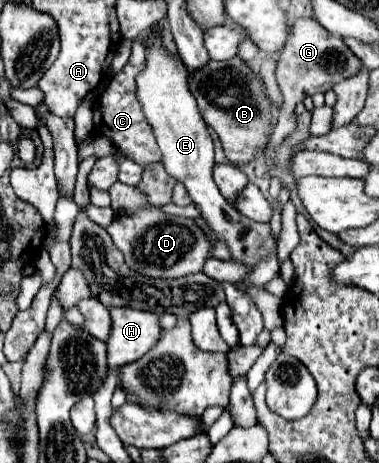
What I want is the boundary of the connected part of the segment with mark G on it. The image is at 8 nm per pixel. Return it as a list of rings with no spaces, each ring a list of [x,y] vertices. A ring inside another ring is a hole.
[[[297,18],[293,22],[291,34],[287,36],[285,46],[277,56],[277,84],[285,98],[285,108],[279,113],[278,121],[270,138],[270,154],[272,154],[296,128],[295,104],[305,96],[313,96],[315,92],[327,92],[343,78],[355,74],[361,62],[343,42],[343,38],[329,34],[319,22],[313,18]]]

